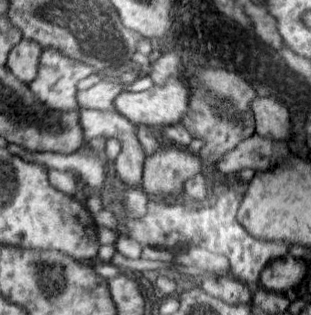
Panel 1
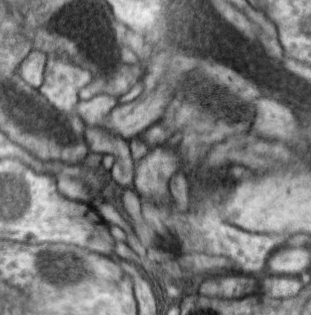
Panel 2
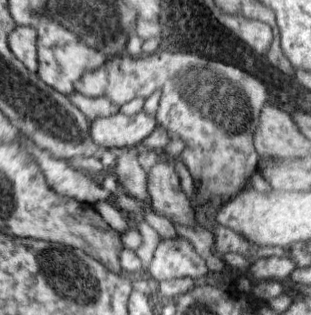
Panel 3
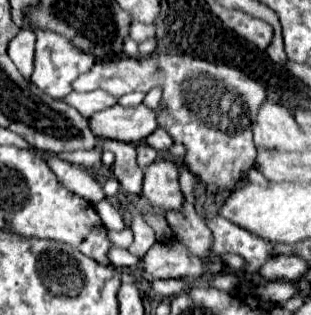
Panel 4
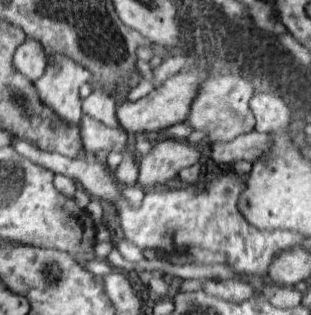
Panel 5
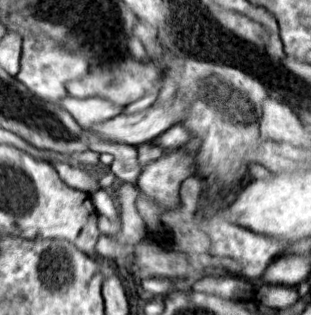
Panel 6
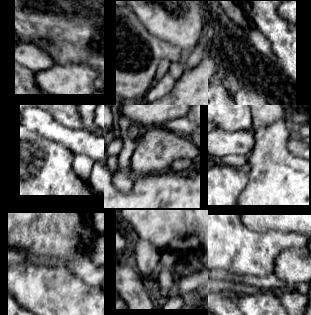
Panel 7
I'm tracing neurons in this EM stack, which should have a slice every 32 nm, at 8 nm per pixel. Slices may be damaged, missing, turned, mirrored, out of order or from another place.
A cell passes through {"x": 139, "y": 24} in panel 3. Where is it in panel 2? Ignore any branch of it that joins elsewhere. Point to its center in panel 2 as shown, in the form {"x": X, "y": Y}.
{"x": 135, "y": 40}

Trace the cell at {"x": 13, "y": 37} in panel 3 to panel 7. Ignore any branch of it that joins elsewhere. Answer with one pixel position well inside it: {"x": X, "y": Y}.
{"x": 30, "y": 56}

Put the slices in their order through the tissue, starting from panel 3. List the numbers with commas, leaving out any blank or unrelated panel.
3, 4, 6, 2, 1, 5, 7

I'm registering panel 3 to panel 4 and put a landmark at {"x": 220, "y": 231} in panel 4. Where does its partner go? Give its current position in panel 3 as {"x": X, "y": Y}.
{"x": 219, "y": 234}

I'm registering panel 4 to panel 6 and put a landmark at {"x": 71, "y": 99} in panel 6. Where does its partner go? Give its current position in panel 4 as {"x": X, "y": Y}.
{"x": 78, "y": 95}

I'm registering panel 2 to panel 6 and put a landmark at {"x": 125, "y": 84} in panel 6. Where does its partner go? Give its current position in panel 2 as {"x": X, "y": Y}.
{"x": 116, "y": 81}

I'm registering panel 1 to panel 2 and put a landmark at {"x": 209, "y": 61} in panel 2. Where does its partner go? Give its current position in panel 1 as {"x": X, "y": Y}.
{"x": 213, "y": 64}

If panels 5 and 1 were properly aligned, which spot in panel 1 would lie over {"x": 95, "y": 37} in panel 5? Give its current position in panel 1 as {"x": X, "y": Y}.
{"x": 97, "y": 44}

